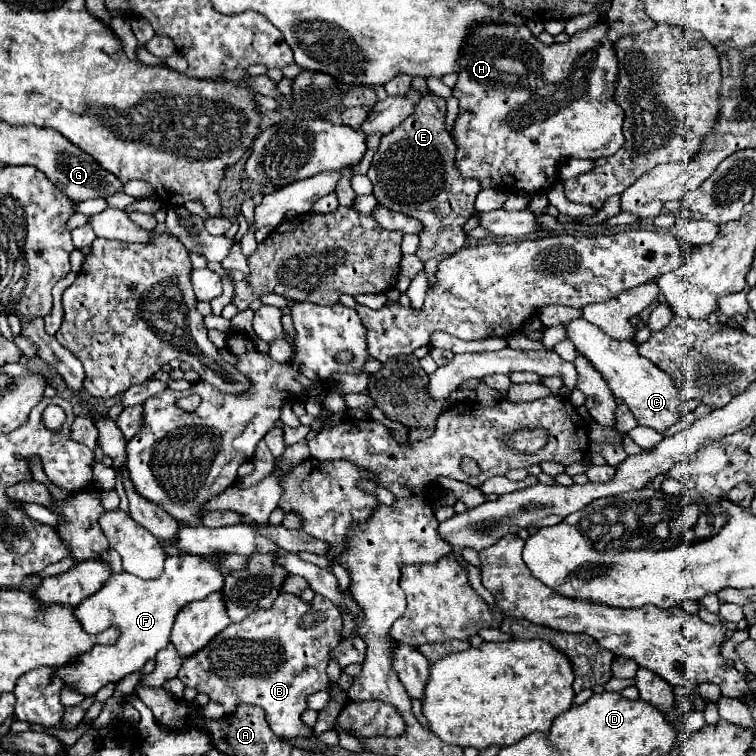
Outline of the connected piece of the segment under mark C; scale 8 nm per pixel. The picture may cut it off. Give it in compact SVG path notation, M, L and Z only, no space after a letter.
M584 317L580 319L574 319L570 323L564 325L566 327L566 339L570 339L576 347L576 351L586 357L588 361L592 361L592 367L602 375L602 379L608 383L608 387L614 391L614 397L622 399L628 409L632 411L632 415L636 417L636 421L644 427L652 427L656 429L658 433L662 433L666 427L670 427L672 423L678 421L680 417L680 411L678 407L682 405L680 397L678 397L678 389L672 385L672 377L668 377L668 373L664 373L662 369L658 369L650 359L644 359L640 353L638 353L638 347L632 343L632 341L620 341L620 339L612 339L608 335L604 335L604 331L600 331L594 323L588 323Z

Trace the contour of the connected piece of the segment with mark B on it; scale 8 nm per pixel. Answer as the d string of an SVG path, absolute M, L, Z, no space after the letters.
M282 593L268 611L254 611L244 621L228 625L202 651L184 659L178 677L186 687L196 689L198 693L206 693L210 701L220 703L226 715L234 715L240 703L256 705L264 709L270 729L280 739L308 737L312 735L312 729L302 721L302 713L308 709L308 697L312 693L330 689L330 679L326 675L330 661L328 653L342 641L342 623L342 613L330 599L316 595L312 603L304 603L296 595Z

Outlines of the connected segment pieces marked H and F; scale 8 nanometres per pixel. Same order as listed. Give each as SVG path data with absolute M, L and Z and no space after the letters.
M478 23L472 27L468 33L468 39L464 39L462 55L460 55L460 73L458 81L452 89L452 95L458 99L460 111L458 119L454 123L454 129L450 131L458 151L456 151L456 169L464 177L478 179L482 183L482 189L502 189L510 193L528 193L528 195L538 195L546 193L550 187L554 187L560 181L560 167L568 159L600 159L606 155L616 153L624 145L624 135L622 135L622 123L624 123L624 109L612 99L612 87L616 85L616 55L610 49L612 43L606 39L606 23L598 23L586 31L574 33L568 43L562 45L544 45L538 41L526 25L506 25L506 23Z
M220 553L200 557L200 555L180 555L180 557L166 557L164 571L158 579L140 579L132 573L118 573L112 575L100 591L92 597L84 599L76 607L76 617L84 625L88 633L100 633L112 625L120 627L122 635L114 645L96 645L86 655L80 655L74 663L60 667L58 675L68 683L78 687L84 695L96 695L100 687L108 681L120 681L132 671L144 667L144 663L160 649L164 649L170 641L170 629L176 613L186 607L186 603L206 599L208 595L222 589L224 577L216 567L220 563Z

